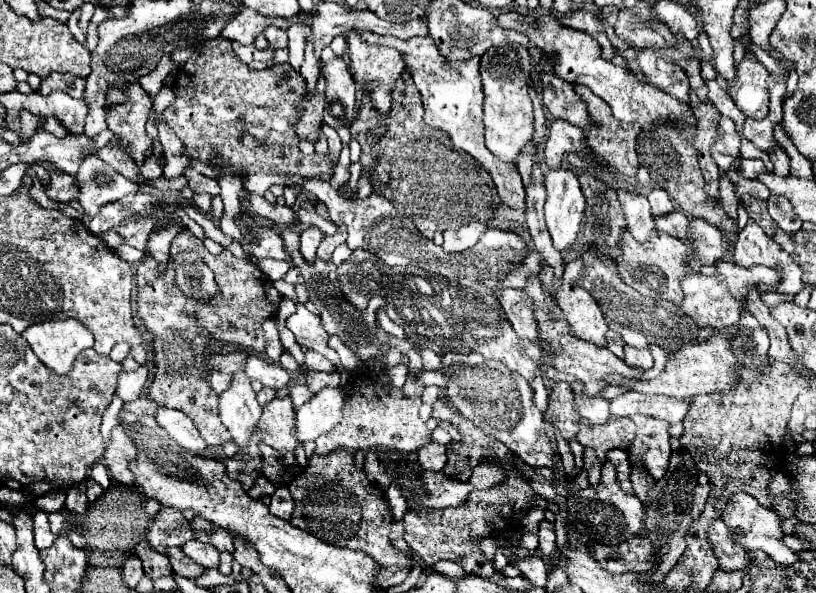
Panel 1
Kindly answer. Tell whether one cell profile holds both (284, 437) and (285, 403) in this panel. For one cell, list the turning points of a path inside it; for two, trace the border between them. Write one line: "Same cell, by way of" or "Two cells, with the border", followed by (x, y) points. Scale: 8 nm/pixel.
Same cell, by way of (285, 420)

